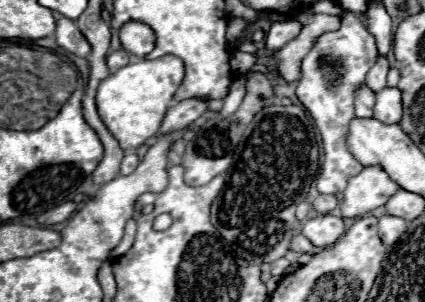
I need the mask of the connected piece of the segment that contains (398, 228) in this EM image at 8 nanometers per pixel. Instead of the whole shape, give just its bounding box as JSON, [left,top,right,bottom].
[378,216,406,244]

